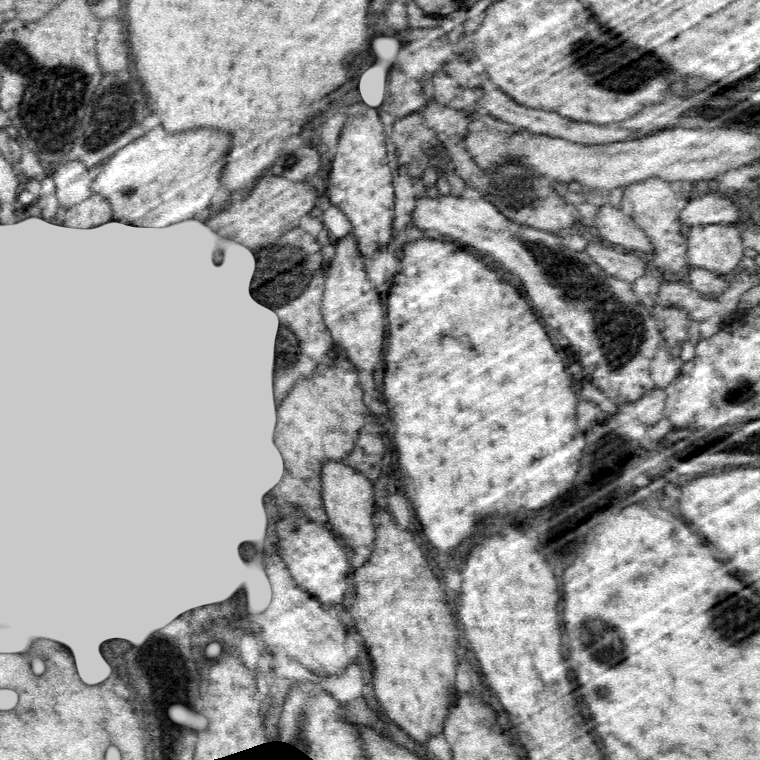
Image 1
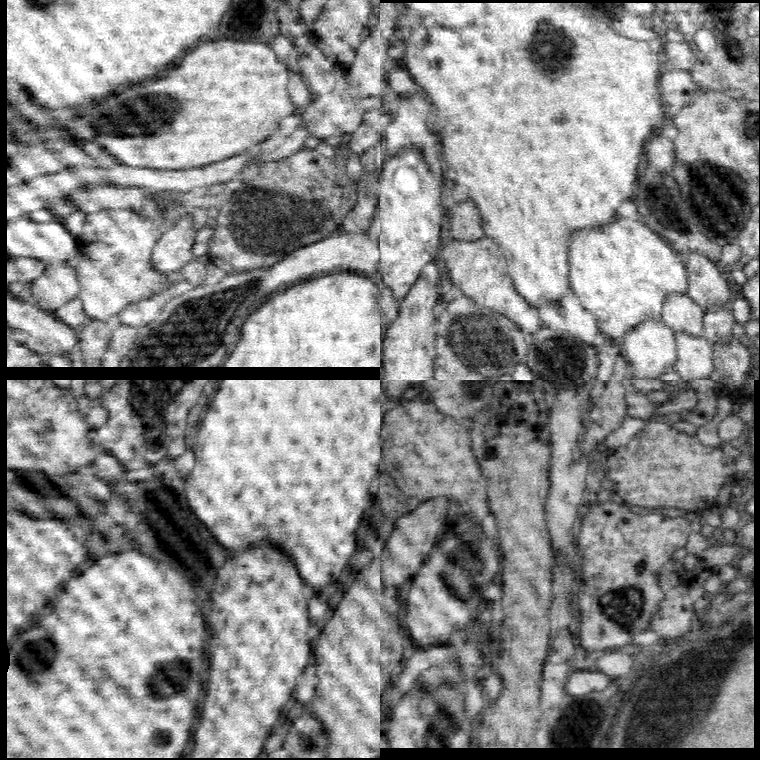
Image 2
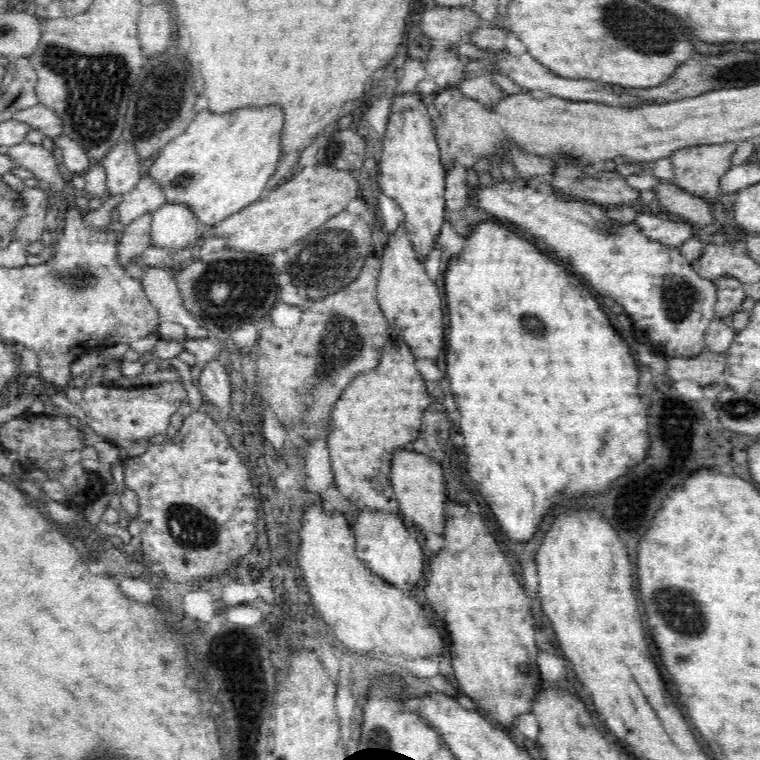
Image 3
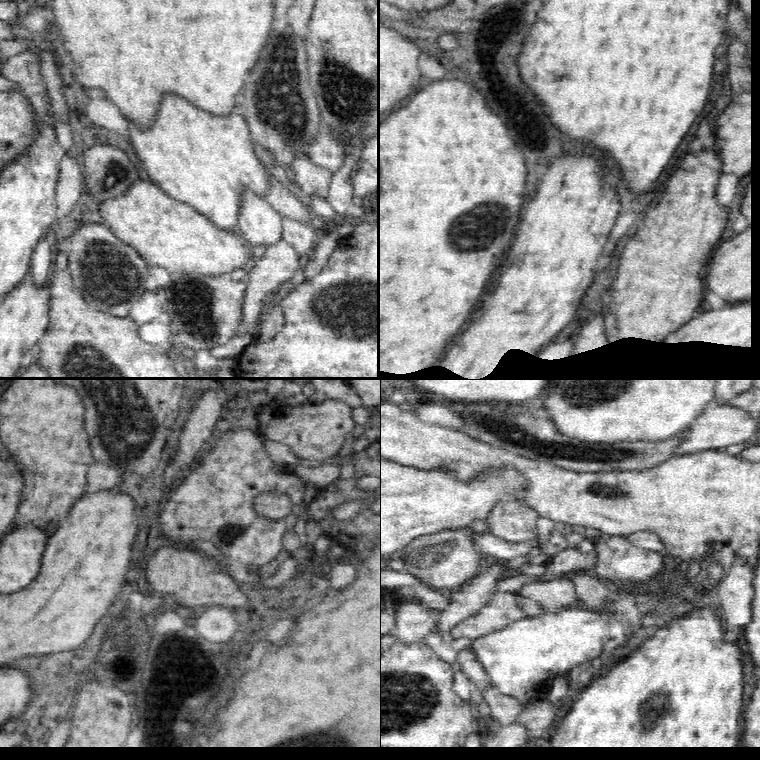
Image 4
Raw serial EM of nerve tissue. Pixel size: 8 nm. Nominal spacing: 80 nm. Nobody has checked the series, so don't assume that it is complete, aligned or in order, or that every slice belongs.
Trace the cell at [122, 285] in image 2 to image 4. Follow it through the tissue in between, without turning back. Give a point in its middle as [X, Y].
[513, 521]

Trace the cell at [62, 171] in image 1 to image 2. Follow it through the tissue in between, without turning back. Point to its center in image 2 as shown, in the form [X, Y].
[708, 287]

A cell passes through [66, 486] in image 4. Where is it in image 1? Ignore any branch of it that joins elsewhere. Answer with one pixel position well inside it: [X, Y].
[321, 419]

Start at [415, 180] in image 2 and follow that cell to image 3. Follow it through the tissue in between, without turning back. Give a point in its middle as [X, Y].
[410, 171]

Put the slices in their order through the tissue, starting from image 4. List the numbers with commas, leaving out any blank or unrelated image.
4, 3, 1, 2

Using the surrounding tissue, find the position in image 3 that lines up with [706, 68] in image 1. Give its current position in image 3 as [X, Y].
[746, 25]

